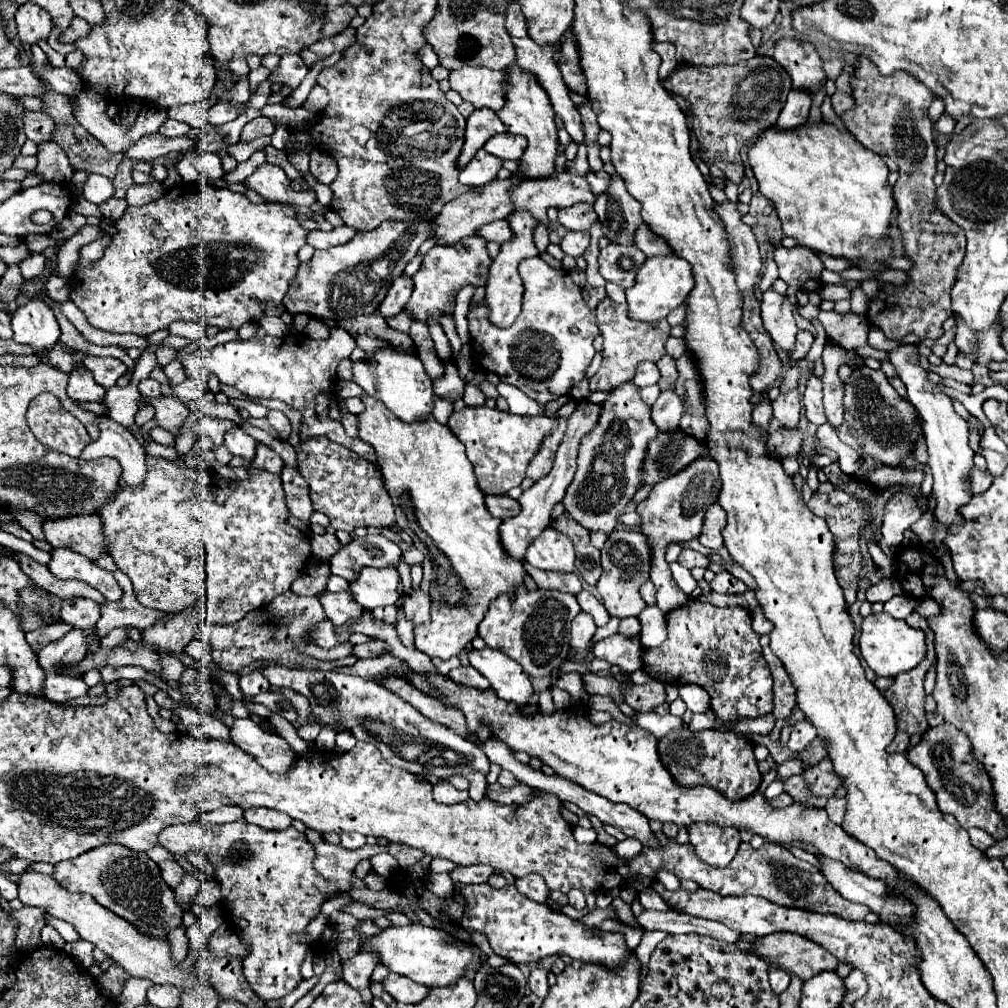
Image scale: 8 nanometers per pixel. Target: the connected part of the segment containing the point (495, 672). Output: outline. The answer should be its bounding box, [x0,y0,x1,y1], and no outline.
[469,647,535,707]

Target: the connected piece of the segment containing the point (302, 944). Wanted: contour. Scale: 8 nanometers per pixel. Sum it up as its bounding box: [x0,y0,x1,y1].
[159,819,339,1001]

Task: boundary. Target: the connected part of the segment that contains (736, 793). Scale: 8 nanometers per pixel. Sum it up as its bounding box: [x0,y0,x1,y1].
[659,731,763,799]

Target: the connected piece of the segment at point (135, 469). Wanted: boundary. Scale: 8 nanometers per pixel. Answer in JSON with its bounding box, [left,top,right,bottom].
[81,417,147,487]

